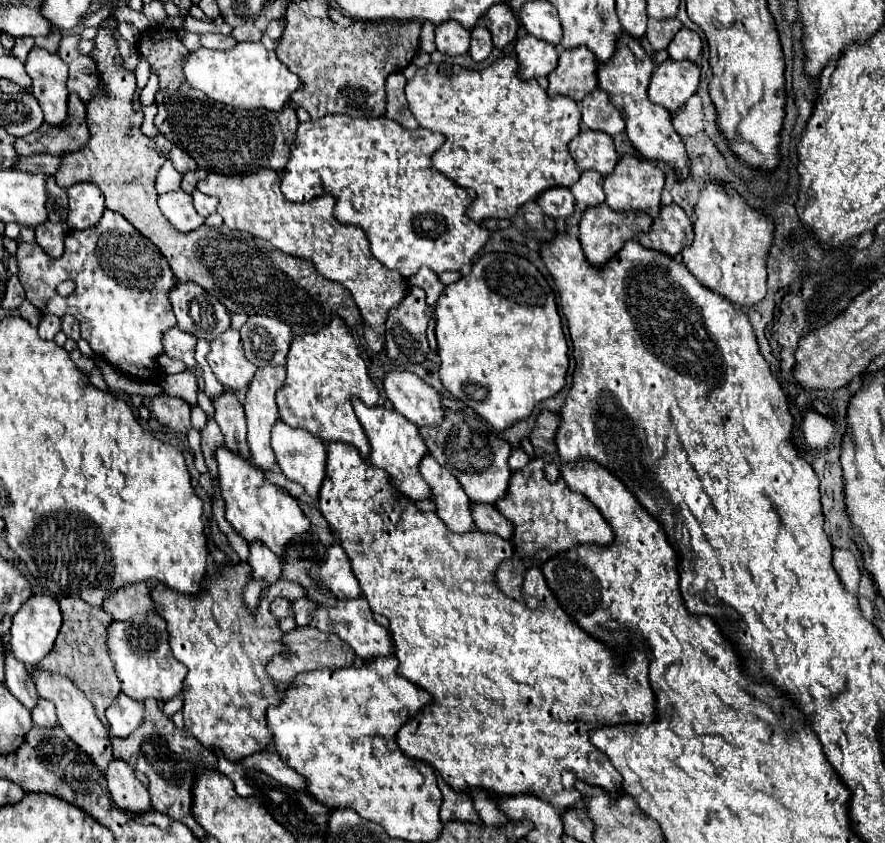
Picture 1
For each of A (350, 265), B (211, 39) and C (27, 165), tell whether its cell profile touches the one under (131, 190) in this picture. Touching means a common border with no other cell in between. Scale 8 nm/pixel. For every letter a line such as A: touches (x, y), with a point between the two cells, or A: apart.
A: touches (302, 258)
B: apart
C: touches (58, 165)

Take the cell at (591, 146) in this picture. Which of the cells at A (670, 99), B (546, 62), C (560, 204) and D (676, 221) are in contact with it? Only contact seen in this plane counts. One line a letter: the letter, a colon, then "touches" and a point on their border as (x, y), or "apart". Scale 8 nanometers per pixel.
A: apart
B: apart
C: apart
D: apart

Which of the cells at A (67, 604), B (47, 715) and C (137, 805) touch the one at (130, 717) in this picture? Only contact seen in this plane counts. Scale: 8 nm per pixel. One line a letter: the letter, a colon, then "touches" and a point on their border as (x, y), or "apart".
A: touches (108, 707)
B: apart
C: apart

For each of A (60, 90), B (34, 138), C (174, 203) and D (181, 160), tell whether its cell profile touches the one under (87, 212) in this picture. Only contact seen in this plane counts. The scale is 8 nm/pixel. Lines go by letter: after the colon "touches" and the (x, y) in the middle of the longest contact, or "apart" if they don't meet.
A: apart
B: apart
C: apart
D: apart

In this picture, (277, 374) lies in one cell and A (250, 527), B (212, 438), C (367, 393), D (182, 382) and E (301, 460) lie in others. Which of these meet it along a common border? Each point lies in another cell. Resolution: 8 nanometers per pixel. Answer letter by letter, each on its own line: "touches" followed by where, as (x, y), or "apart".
A: touches (255, 464)
B: apart
C: touches (277, 392)
D: apart
E: touches (269, 440)

